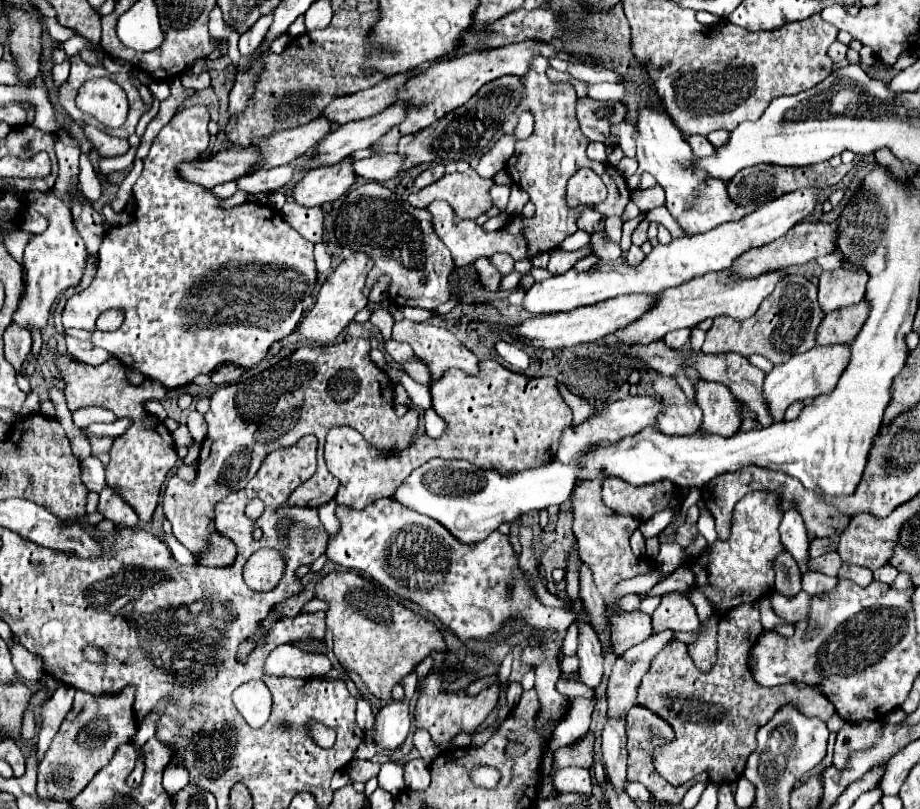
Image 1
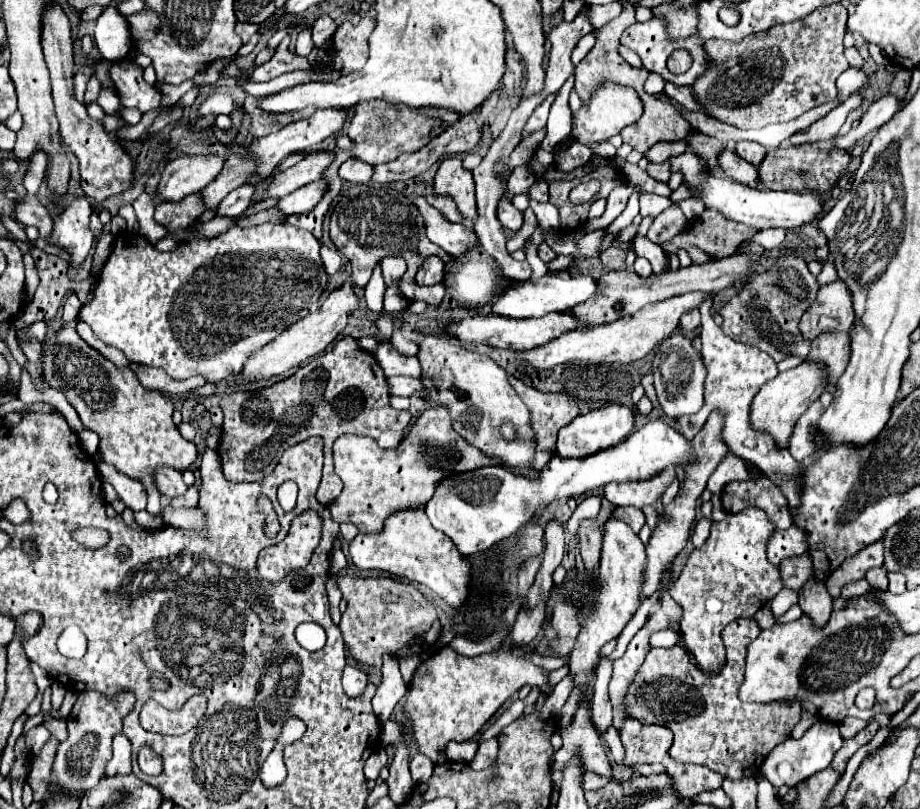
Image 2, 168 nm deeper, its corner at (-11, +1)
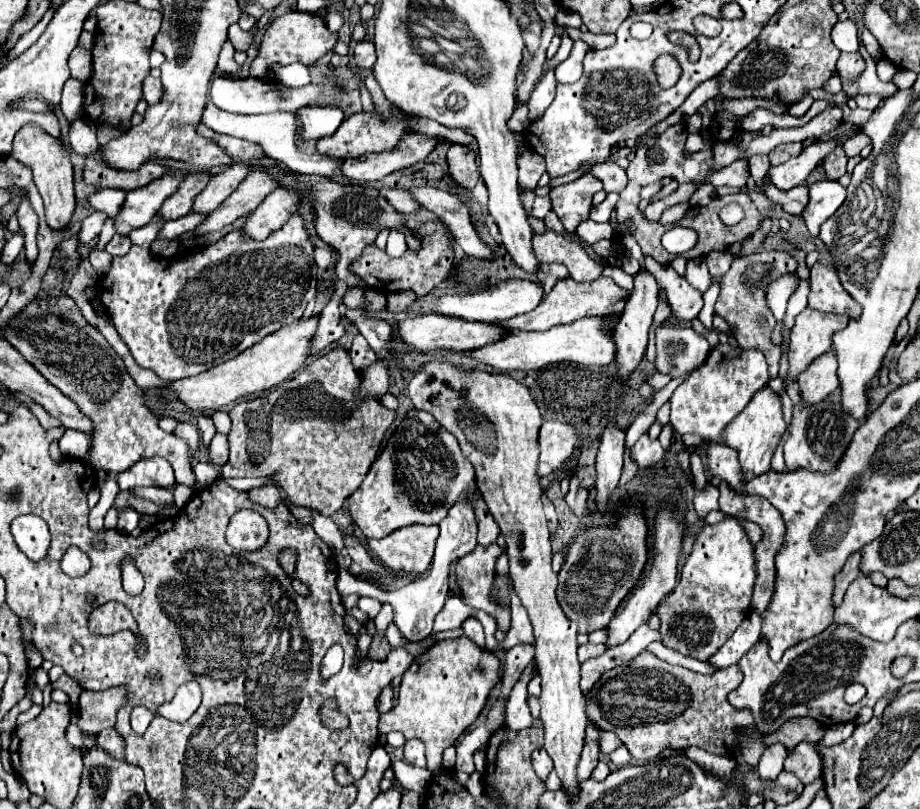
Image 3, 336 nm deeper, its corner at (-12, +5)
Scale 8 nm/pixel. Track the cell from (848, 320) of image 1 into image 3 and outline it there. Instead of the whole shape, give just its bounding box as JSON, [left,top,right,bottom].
[798,351,840,405]

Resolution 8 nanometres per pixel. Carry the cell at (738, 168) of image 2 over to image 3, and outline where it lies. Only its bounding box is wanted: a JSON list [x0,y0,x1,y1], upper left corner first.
[764,185,808,217]

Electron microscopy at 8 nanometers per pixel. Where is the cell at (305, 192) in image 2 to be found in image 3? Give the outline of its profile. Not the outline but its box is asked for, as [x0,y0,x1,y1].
[242,189,298,241]

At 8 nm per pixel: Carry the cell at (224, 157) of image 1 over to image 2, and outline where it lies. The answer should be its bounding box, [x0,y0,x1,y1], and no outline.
[155,155,225,203]

